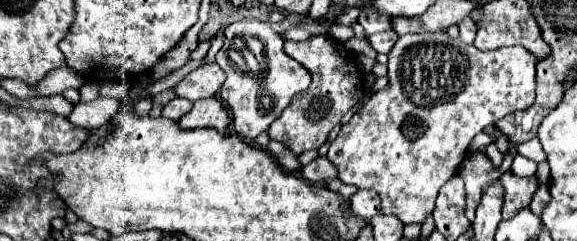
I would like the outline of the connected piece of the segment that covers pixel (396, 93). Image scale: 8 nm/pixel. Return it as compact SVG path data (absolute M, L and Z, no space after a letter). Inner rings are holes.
M445 33L401 35L389 51L389 85L373 93L351 121L341 127L329 147L327 159L337 167L337 177L343 183L351 183L359 189L375 189L385 215L397 215L403 223L423 223L427 215L433 213L439 187L457 173L471 139L505 115L527 111L533 105L535 63L537 59L533 59L533 53L525 47L479 51Z

